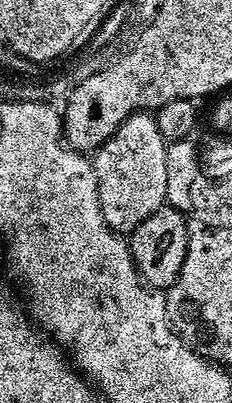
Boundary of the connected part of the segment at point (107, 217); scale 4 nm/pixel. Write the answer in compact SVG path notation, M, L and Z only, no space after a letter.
M153 113L133 114L93 155L104 220L123 235L129 235L148 216L167 205L170 146Z

